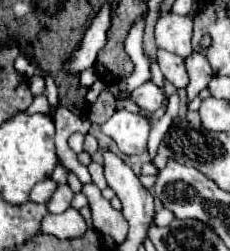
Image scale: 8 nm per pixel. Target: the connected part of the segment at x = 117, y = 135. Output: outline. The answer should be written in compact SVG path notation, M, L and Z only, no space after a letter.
M117 110L101 130L111 136L119 150L127 156L147 152L147 138L149 138L149 122L147 118L133 114L129 110Z

